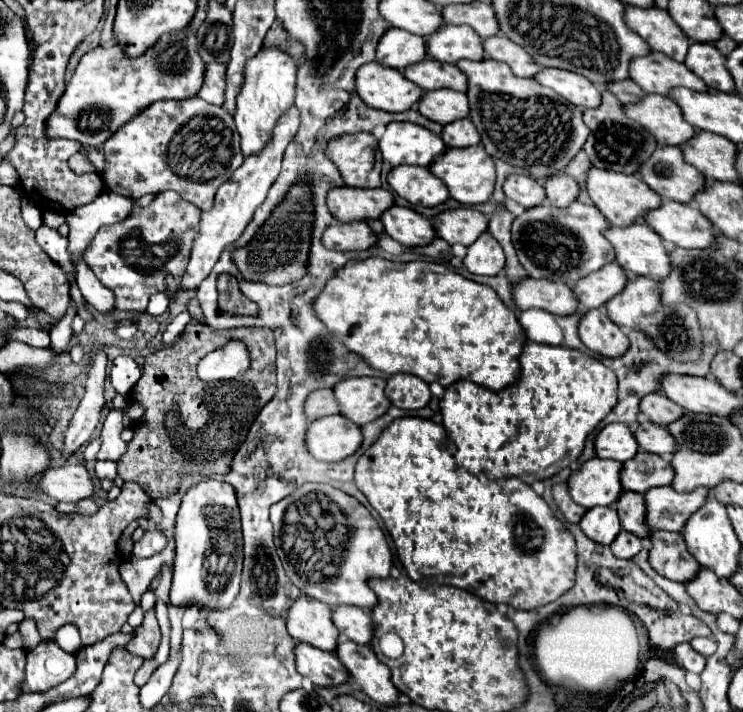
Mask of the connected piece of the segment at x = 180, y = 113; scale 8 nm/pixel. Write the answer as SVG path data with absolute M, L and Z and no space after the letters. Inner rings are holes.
M198 96L188 98L188 102L156 102L156 106L148 106L104 142L104 156L106 172L102 180L106 190L134 200L144 194L174 190L200 210L212 208L216 186L226 182L244 162L232 114Z

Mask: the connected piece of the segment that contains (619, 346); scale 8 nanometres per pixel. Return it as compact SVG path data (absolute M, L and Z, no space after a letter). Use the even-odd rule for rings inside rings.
M602 310L586 312L578 330L584 346L600 356L618 358L630 348L626 334Z

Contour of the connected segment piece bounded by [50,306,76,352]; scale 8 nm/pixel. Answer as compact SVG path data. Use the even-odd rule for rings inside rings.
M68 306L68 310L66 310L66 316L54 326L54 330L50 332L50 338L52 338L52 346L58 350L58 352L62 352L62 350L66 350L68 348L68 340L70 340L70 336L72 336L72 318L76 316L76 308L74 306Z

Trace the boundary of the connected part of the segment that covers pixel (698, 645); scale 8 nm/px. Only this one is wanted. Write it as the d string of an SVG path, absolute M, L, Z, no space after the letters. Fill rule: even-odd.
M694 638L694 640L690 642L690 646L692 646L698 654L702 654L702 656L706 656L706 658L716 652L716 642L710 640L710 638Z

